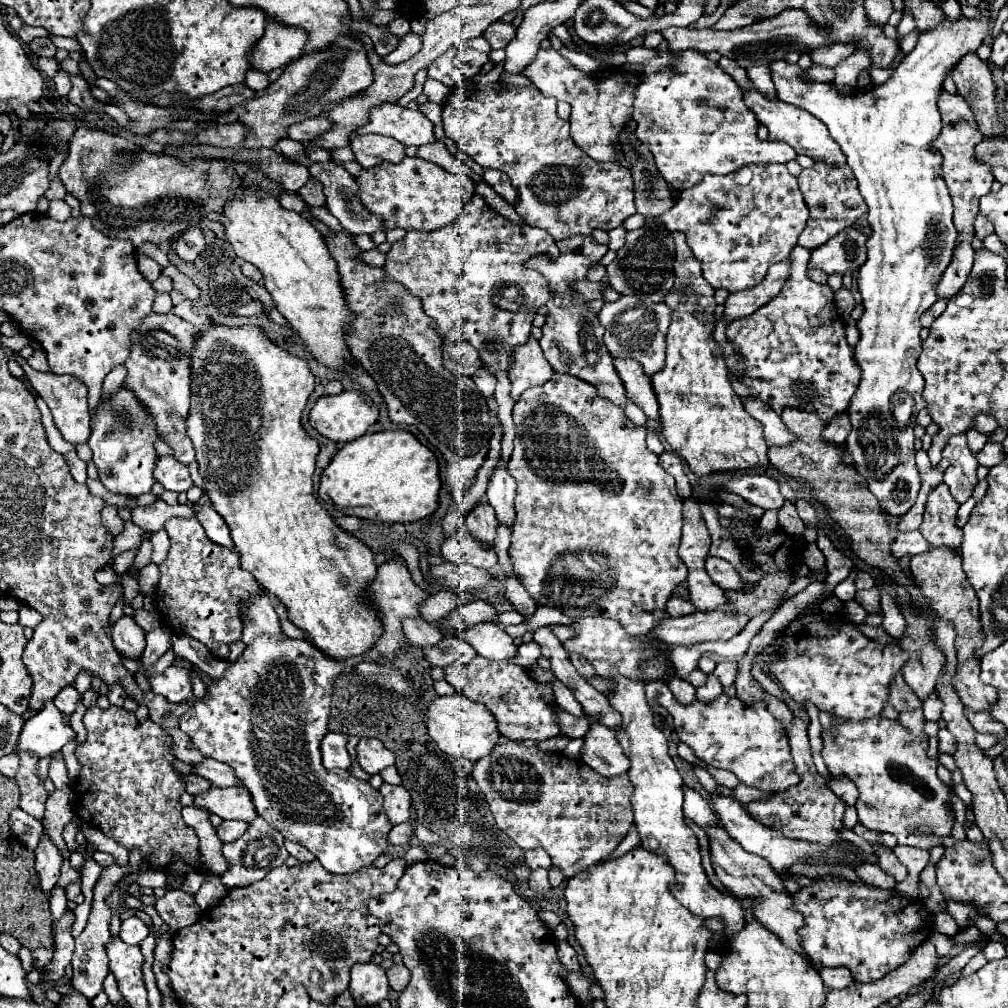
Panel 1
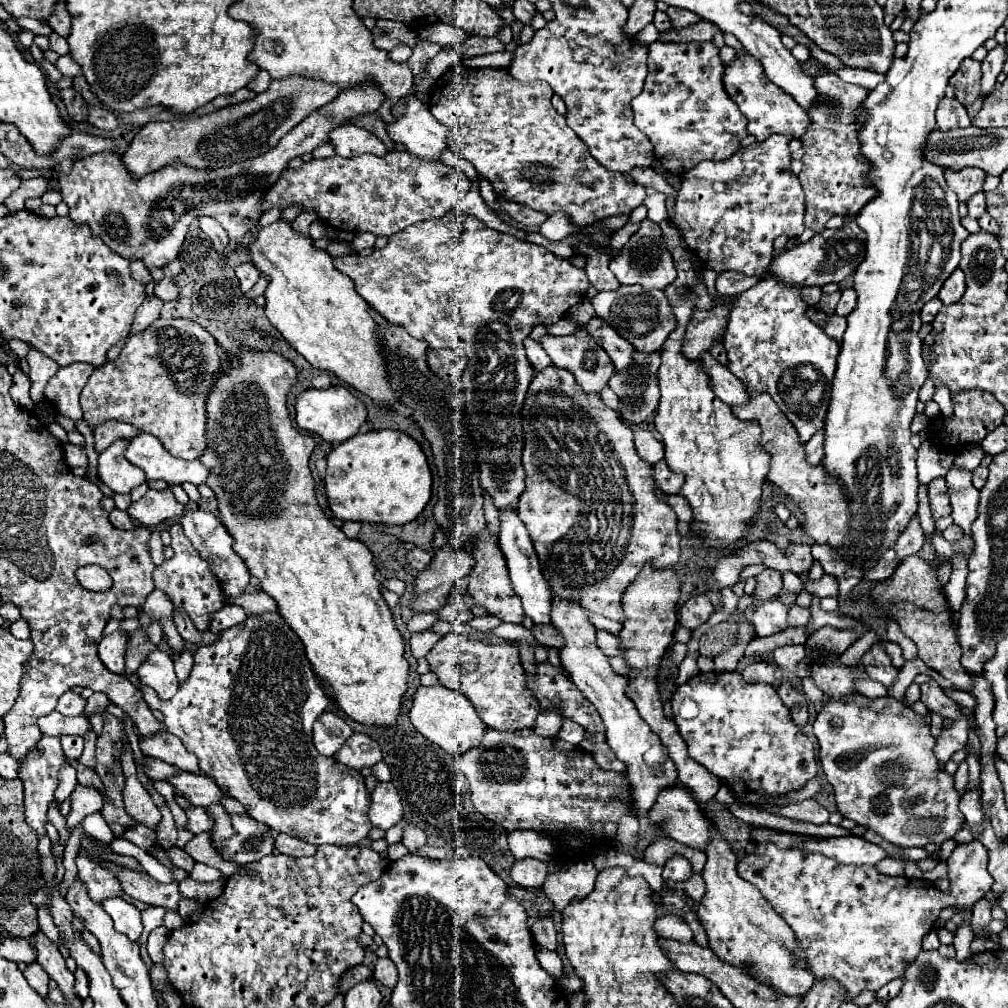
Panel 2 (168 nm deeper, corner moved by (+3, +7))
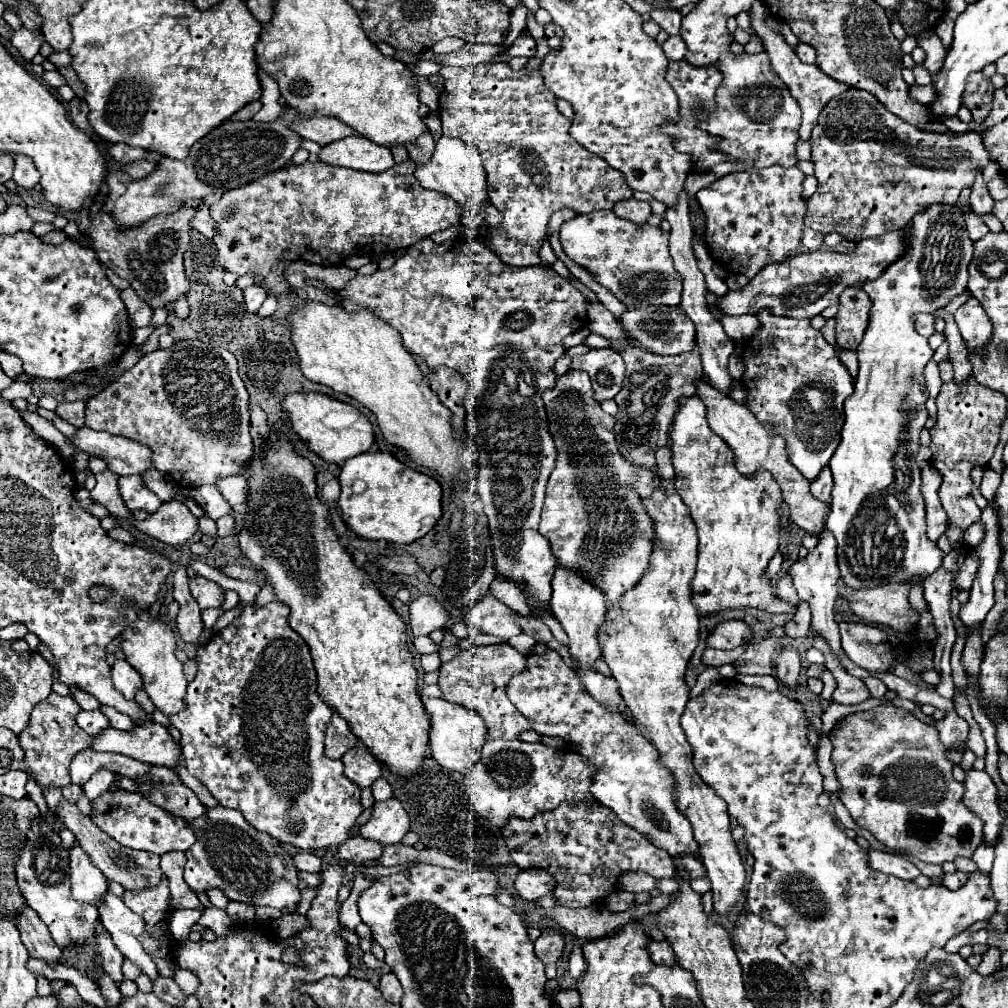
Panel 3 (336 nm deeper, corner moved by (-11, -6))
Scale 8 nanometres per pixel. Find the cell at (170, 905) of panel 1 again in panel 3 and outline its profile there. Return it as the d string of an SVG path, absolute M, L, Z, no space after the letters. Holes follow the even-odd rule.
M62 801L58 817L64 821L64 825L78 837L80 847L86 851L90 861L106 875L108 881L120 883L128 891L144 891L148 887L156 887L160 883L162 871L160 871L160 855L148 853L148 851L136 851L128 849L120 843L116 843L112 837L108 837L104 831L100 831L88 817L84 817L76 805L70 805L68 801Z

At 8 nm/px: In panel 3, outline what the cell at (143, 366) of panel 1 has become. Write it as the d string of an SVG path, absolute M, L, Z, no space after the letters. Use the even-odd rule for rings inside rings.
M196 339L176 341L168 349L146 353L130 371L114 379L102 395L86 403L86 427L148 445L154 451L154 467L182 489L216 483L222 477L236 475L244 471L246 461L254 453L248 391L238 375L238 359L234 353L224 351L218 345L208 345Z

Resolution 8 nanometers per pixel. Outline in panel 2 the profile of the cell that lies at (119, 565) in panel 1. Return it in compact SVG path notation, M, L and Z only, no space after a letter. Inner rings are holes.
M112 510L110 512L110 522L120 528L120 530L134 530L134 524L128 516L128 512L122 512L122 510Z

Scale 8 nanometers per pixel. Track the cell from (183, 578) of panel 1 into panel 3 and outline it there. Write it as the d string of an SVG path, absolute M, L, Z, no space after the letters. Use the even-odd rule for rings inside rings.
M194 575L188 579L188 585L190 585L190 591L192 591L192 597L198 601L200 609L212 609L212 607L222 607L224 603L224 589L210 581L210 579L204 579L200 575Z

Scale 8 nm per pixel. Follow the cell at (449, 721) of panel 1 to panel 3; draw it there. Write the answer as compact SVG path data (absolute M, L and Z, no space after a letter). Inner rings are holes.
M422 697L424 709L430 715L430 755L446 769L466 773L474 763L482 757L482 747L488 737L488 727L480 715L462 707L458 703L450 703L446 699Z

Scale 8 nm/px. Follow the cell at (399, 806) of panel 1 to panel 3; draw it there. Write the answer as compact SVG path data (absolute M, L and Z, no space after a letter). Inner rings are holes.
M396 797L374 803L370 821L360 827L360 835L364 839L374 839L382 845L400 843L408 831L410 831L410 817Z

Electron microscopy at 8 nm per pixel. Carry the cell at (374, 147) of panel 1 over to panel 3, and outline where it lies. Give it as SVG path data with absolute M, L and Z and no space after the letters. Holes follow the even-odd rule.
M344 137L334 141L320 151L318 159L328 165L350 167L368 173L384 173L394 165L394 157L388 147L364 137Z

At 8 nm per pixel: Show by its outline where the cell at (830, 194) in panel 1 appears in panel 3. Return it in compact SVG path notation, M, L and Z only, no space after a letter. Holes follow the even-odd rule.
M846 91L844 95L830 99L824 111L820 113L816 129L812 129L812 163L816 169L818 191L808 199L806 227L828 233L840 233L844 239L860 241L868 237L882 235L904 227L912 221L916 211L932 203L950 203L958 201L962 189L972 187L976 175L992 163L990 151L984 147L982 137L976 131L946 135L946 133L928 133L914 125L908 125L904 119L892 115L878 99L868 91Z

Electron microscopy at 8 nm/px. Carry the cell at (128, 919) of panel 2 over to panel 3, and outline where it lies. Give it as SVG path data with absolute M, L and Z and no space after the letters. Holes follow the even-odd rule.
M108 893L104 897L104 903L100 905L100 919L106 931L112 935L116 947L124 953L124 957L138 965L142 973L146 973L150 979L156 979L158 967L138 939L140 935L146 933L144 919L130 911L124 905L124 901L120 897L114 897L112 893Z

